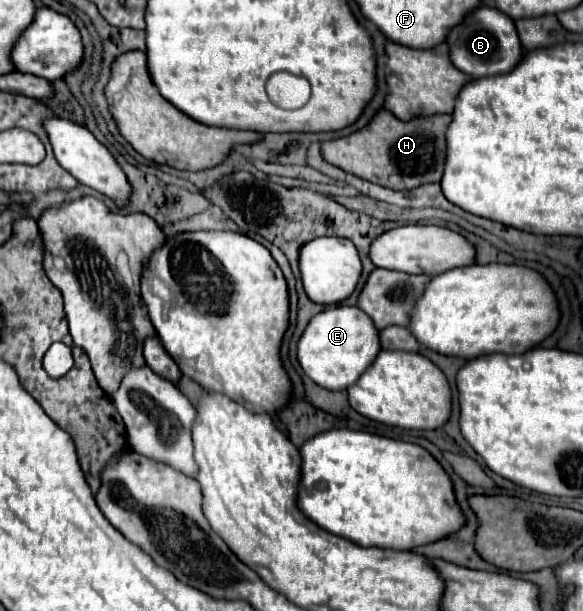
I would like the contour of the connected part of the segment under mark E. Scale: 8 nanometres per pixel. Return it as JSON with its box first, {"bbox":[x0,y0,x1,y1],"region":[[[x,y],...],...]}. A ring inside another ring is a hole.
{"bbox":[298,305,380,391],"region":[[[336,305],[310,319],[306,331],[302,333],[302,337],[298,341],[298,361],[304,369],[304,373],[320,387],[330,389],[330,391],[344,391],[344,389],[352,387],[352,383],[356,383],[356,379],[370,367],[370,363],[380,353],[380,339],[376,339],[376,335],[378,335],[378,329],[372,325],[372,319],[364,311],[360,311],[358,307]]]}

